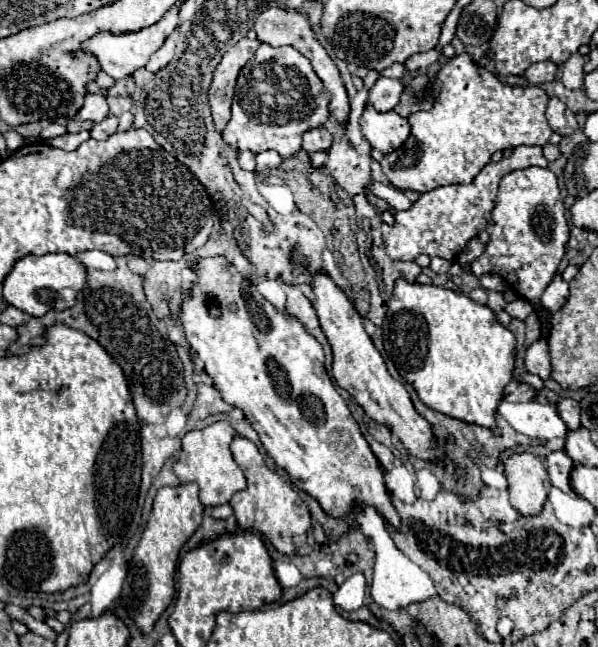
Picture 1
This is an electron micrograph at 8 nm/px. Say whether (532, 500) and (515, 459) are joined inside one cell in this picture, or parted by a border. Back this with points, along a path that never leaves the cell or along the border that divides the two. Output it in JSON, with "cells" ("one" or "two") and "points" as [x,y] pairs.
{"cells":"one","points":[[521,481]]}

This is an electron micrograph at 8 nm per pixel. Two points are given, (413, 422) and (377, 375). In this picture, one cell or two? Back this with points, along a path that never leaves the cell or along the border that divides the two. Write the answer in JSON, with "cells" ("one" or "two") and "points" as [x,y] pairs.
{"cells":"one","points":[[391,399]]}

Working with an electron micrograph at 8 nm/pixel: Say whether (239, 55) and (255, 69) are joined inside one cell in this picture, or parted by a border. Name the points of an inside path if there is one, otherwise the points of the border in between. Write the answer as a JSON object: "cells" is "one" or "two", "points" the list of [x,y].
{"cells":"two","points":[[221,131],[224,131],[226,124],[231,118],[231,105],[235,96],[238,76],[246,62],[256,55],[256,50],[260,47],[261,43]]}

